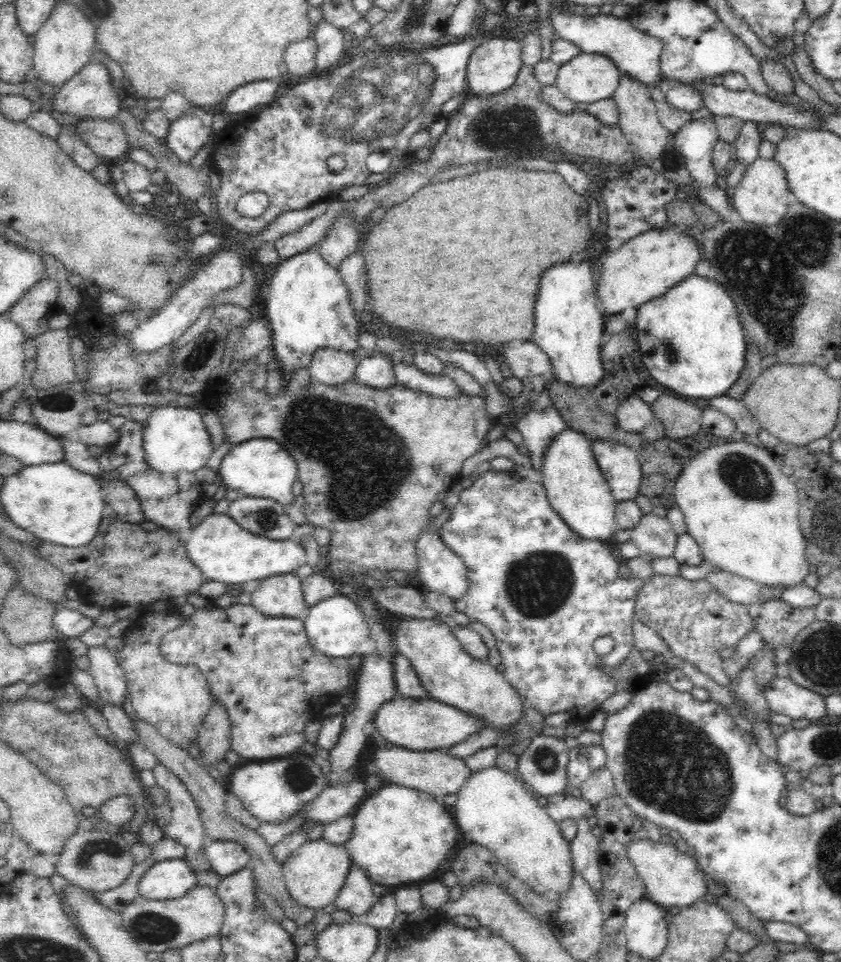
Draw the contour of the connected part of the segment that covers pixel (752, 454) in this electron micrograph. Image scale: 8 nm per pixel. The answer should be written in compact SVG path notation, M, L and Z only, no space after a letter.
M744 439L709 444L692 456L674 486L676 506L683 513L687 534L700 546L703 558L719 570L746 577L763 587L796 587L811 570L806 561L806 542L800 527L798 489L788 479L774 456L764 447Z

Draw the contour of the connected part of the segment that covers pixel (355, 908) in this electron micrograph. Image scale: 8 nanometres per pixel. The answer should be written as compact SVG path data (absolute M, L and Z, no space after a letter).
M351 862L348 876L336 897L335 905L340 910L347 910L354 917L364 916L378 902L378 897L372 891L372 884L366 871Z

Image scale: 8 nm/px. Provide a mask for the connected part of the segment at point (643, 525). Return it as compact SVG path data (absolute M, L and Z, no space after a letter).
M650 513L632 529L631 541L650 559L668 558L674 554L677 535L666 518Z

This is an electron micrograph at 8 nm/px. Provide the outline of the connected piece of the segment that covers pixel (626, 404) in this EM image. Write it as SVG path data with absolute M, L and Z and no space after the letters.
M629 396L622 401L614 414L616 429L626 433L640 433L652 421L651 405L645 404L638 396Z

